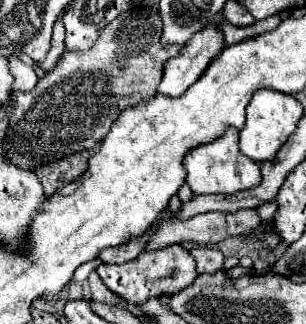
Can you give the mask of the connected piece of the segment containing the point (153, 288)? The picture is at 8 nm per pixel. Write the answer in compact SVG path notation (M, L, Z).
M180 244L168 246L164 250L156 250L156 252L142 252L132 262L126 262L126 264L120 264L120 266L100 264L96 268L96 272L100 274L100 278L102 278L102 282L106 284L108 290L112 290L124 302L136 304L136 306L144 304L150 298L158 298L160 294L176 294L176 292L188 288L198 276L196 262L194 262L192 254Z

